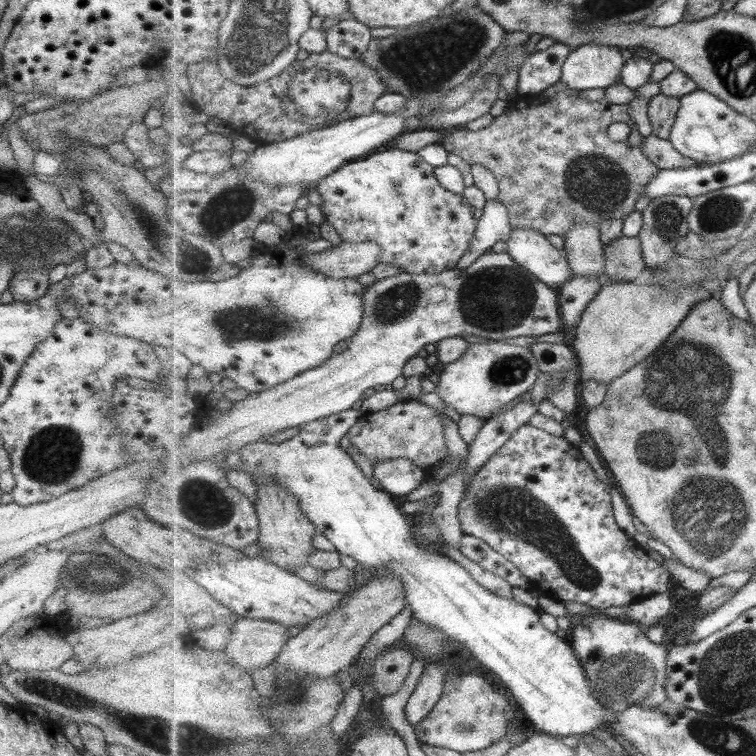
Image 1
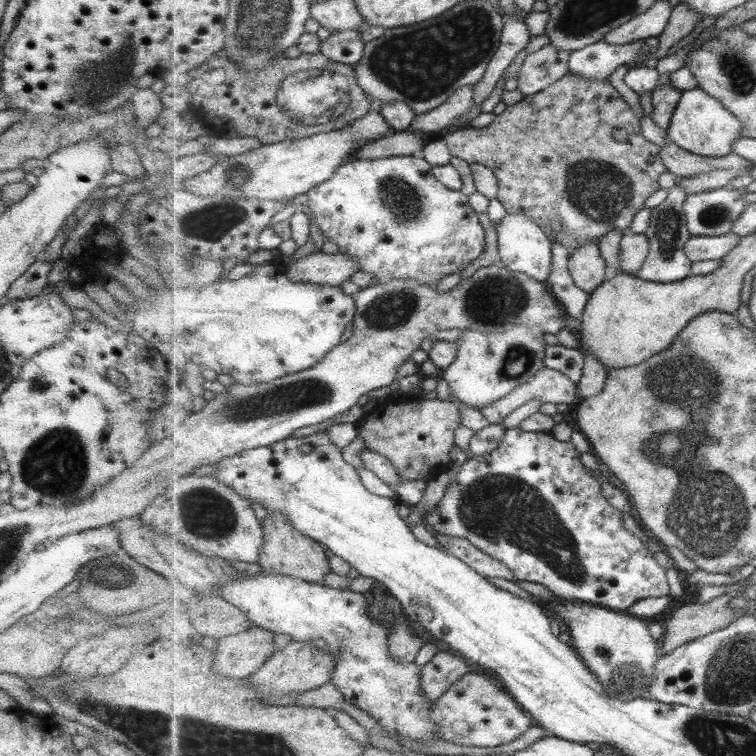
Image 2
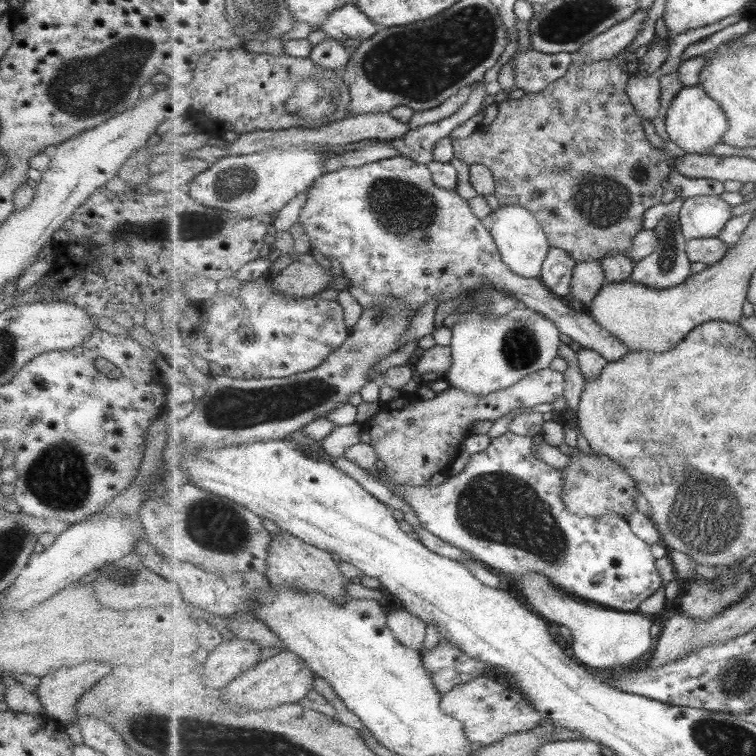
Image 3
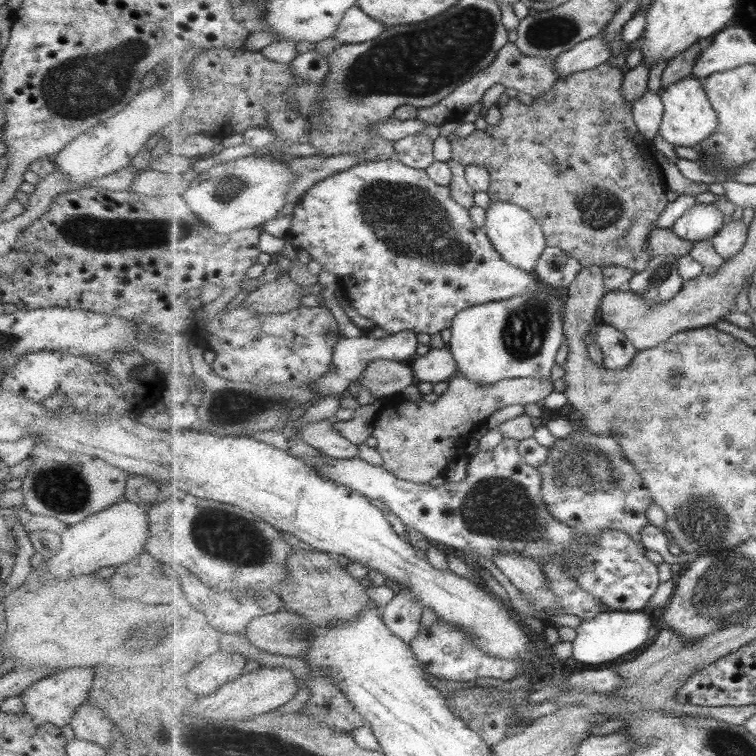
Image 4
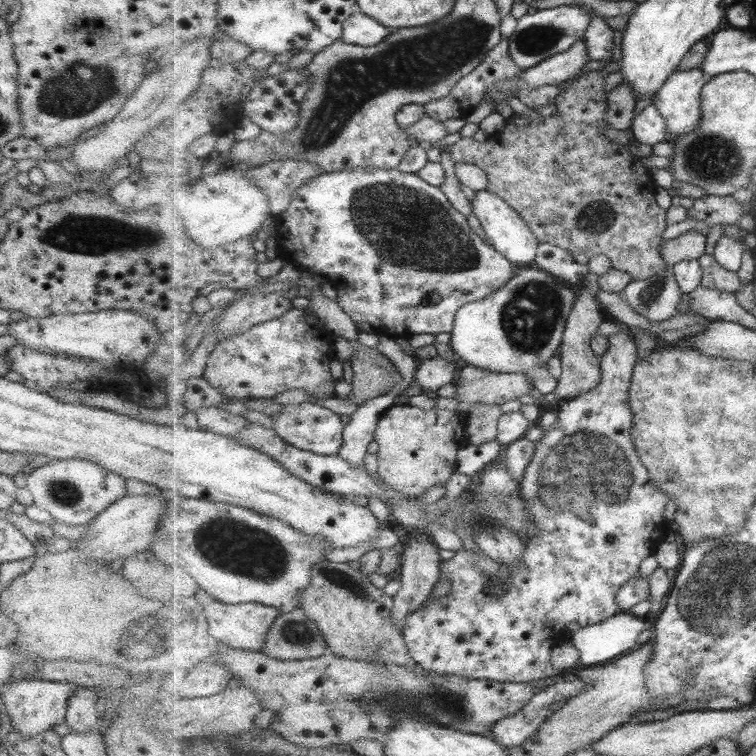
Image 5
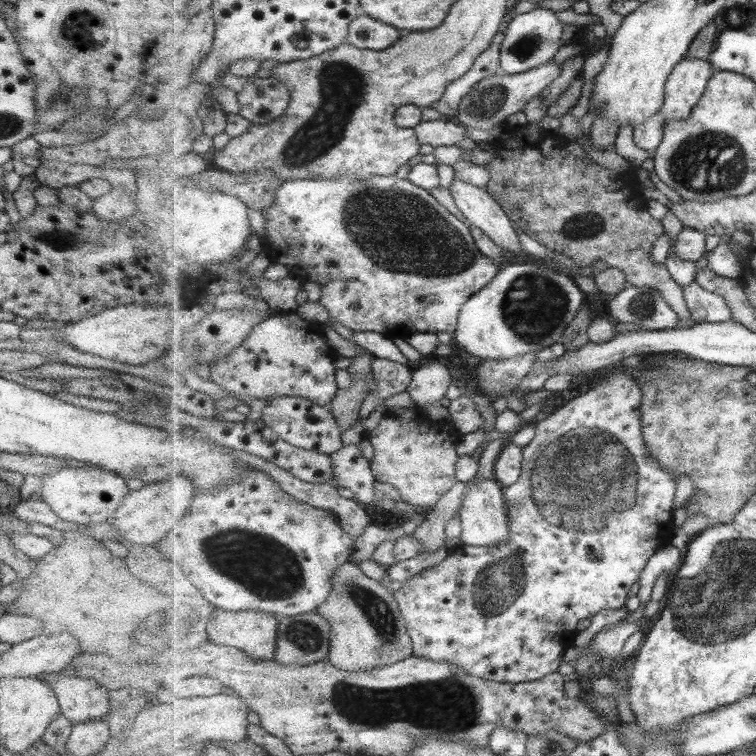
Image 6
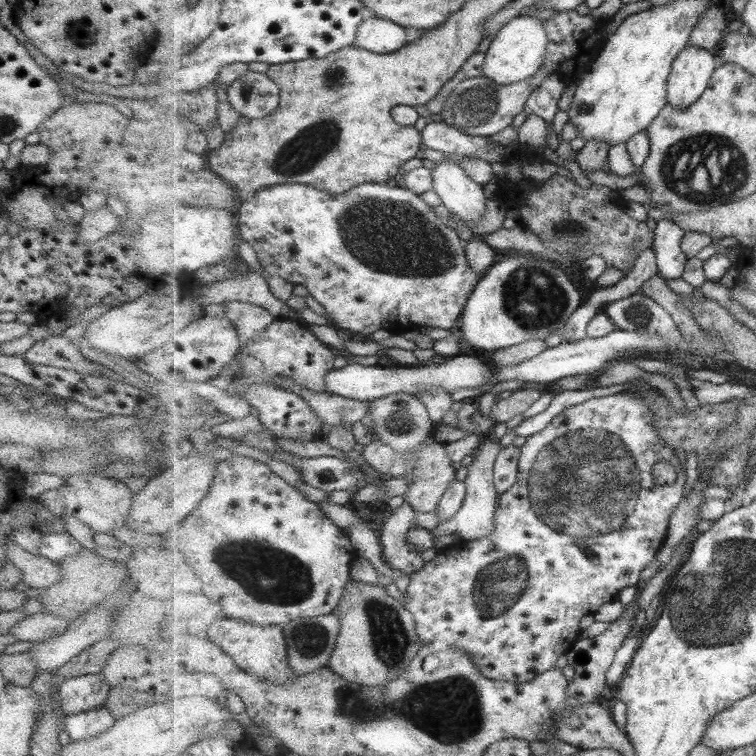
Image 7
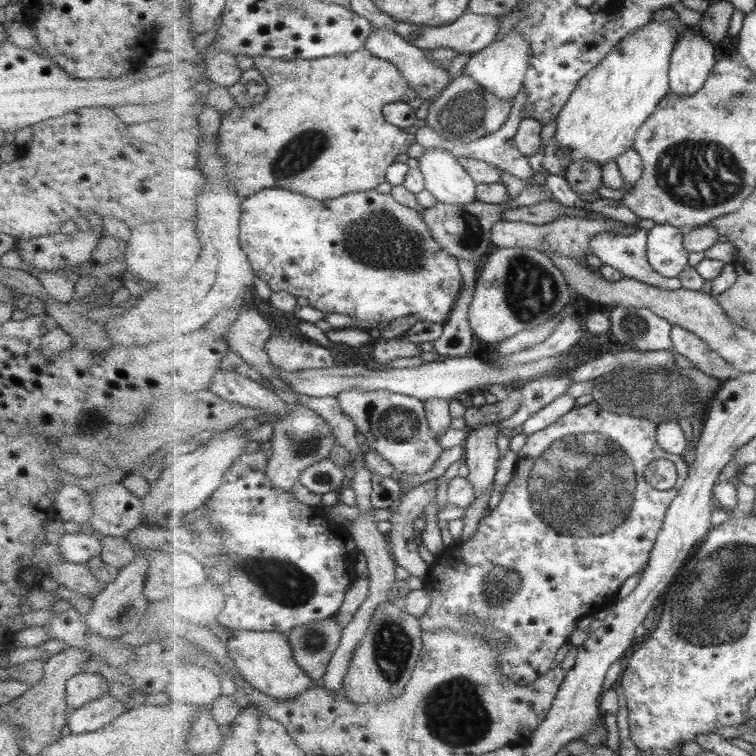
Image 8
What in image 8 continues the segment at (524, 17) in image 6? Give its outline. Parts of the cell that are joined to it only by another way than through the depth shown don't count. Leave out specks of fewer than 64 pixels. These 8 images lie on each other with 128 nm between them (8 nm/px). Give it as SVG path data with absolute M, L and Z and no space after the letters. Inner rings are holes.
M513 28L500 41L495 41L485 50L471 55L463 67L462 73L475 79L475 82L478 82L487 92L494 94L499 100L507 102L514 100L522 92L531 56L533 56L532 48L524 37L524 33L519 33L517 29Z

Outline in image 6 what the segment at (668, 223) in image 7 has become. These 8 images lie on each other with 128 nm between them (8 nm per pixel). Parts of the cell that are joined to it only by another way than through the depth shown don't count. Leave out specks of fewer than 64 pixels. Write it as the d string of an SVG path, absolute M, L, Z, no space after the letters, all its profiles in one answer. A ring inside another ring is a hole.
M669 213L667 217L662 221L665 226L665 235L671 239L671 252L666 259L665 265L669 268L669 273L671 273L672 278L683 288L693 284L696 281L697 271L696 264L691 263L675 254L675 244L677 243L677 237L681 235L681 232L685 230L683 227L683 222L675 215Z

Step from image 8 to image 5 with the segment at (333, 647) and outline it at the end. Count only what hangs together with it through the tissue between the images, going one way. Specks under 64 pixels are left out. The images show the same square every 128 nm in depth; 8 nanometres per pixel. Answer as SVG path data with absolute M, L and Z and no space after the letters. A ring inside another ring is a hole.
M299 607L293 612L281 613L273 623L263 653L281 660L303 660L323 656L327 652L327 645L319 625L306 615L304 608Z

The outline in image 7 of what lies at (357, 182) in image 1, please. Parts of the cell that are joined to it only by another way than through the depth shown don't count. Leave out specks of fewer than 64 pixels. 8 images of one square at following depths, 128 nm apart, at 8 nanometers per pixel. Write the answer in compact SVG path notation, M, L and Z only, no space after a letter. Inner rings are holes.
M361 183L345 194L333 194L324 189L315 188L309 184L278 184L266 189L261 189L244 199L242 205L237 208L239 240L247 243L255 251L258 262L269 276L280 276L285 281L295 285L303 285L333 320L331 323L337 329L361 332L361 334L373 334L377 330L385 329L391 333L399 334L407 331L417 333L419 326L437 326L449 330L455 326L455 322L462 316L469 298L472 296L477 284L483 280L483 274L473 273L473 266L467 264L465 254L465 242L459 240L454 226L449 226L444 219L438 218L429 209L429 206L419 197L419 194L411 192L406 187L389 187L379 183ZM629 392L597 397L566 410L554 418L545 430L527 437L520 449L522 455L519 478L515 486L500 495L500 507L497 510L496 528L493 532L477 540L460 539L438 551L435 558L426 563L425 568L411 574L409 587L403 593L403 604L414 614L417 632L423 644L433 643L439 650L452 646L462 648L471 655L473 662L487 678L515 683L529 682L539 674L555 668L557 660L571 651L572 646L579 640L578 636L582 631L579 620L586 613L593 614L601 608L601 604L615 602L617 596L627 586L639 587L642 572L656 560L660 548L664 546L672 514L679 508L684 498L683 494L687 490L685 469L680 471L680 477L673 486L661 486L655 482L652 470L657 462L667 461L681 468L681 460L675 455L673 447L668 447L661 438L659 429L656 427L655 413L646 406L646 402L640 396L634 396Z

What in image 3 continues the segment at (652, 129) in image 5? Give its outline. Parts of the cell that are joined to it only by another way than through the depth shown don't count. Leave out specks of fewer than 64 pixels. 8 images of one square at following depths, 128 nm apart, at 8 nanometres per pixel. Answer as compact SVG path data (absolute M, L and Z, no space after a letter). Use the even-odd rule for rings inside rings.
M636 76L630 78L628 95L639 113L645 120L655 120L661 114L662 86L660 76Z

